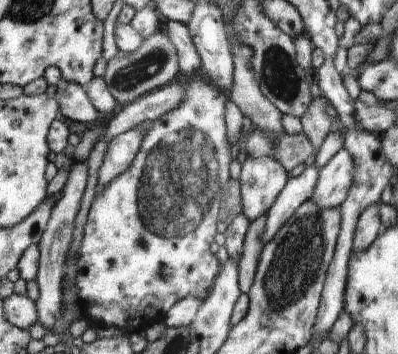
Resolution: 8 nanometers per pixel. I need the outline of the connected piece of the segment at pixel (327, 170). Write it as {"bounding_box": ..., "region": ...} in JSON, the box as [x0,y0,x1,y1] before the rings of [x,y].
{"bounding_box":[310,147,353,209],"region":[[[342,147],[319,171],[310,198],[314,204],[322,209],[340,207],[351,186],[353,167],[352,154]]]}

